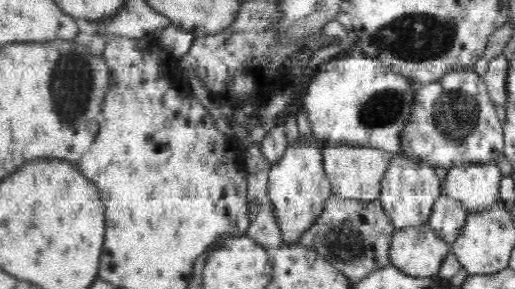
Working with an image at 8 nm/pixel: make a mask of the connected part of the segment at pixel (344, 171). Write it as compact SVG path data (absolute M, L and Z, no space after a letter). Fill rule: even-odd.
M325 145L322 152L324 172L329 178L332 194L358 202L375 202L380 198L380 189L385 172L395 155L373 147Z

